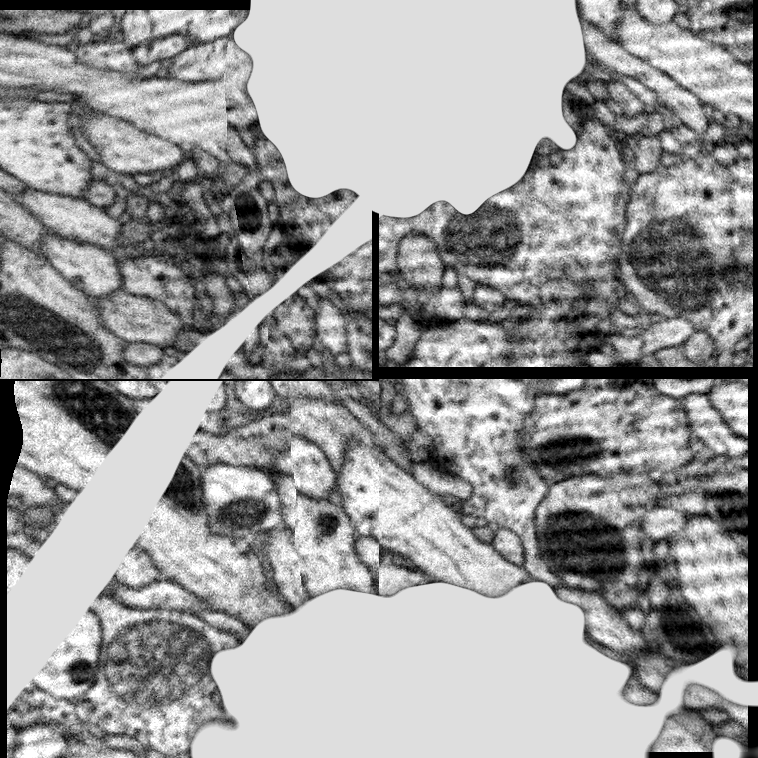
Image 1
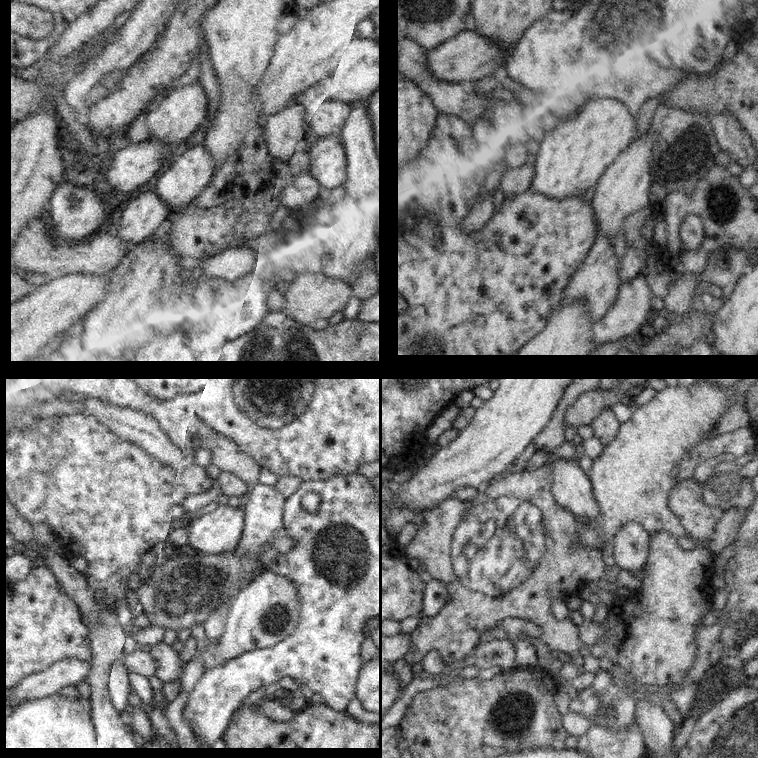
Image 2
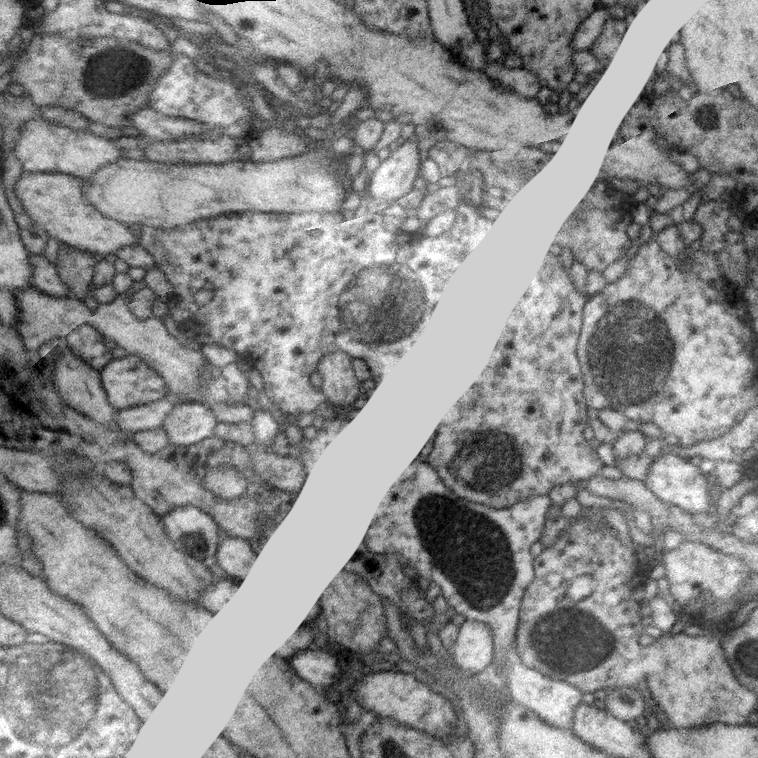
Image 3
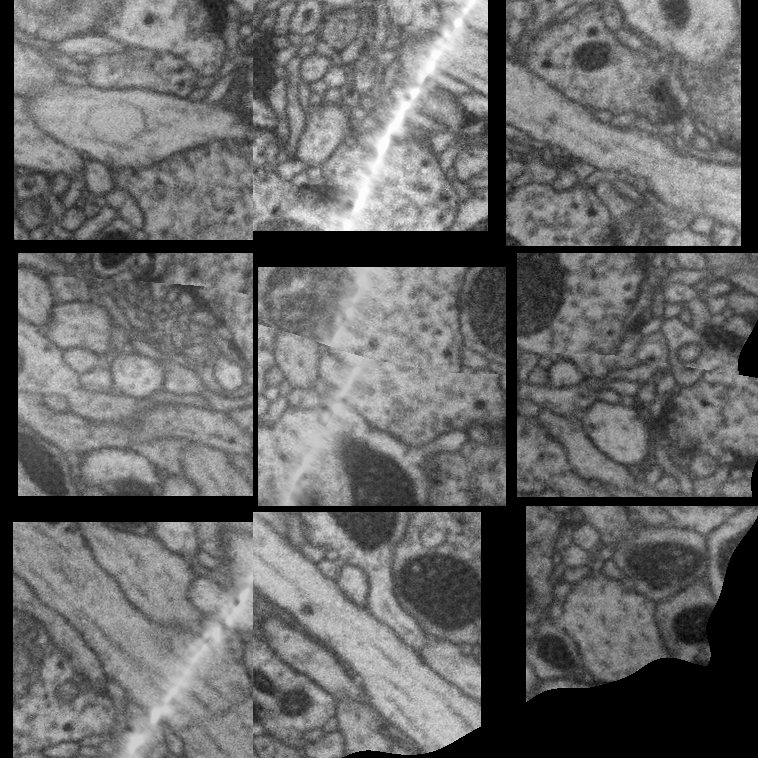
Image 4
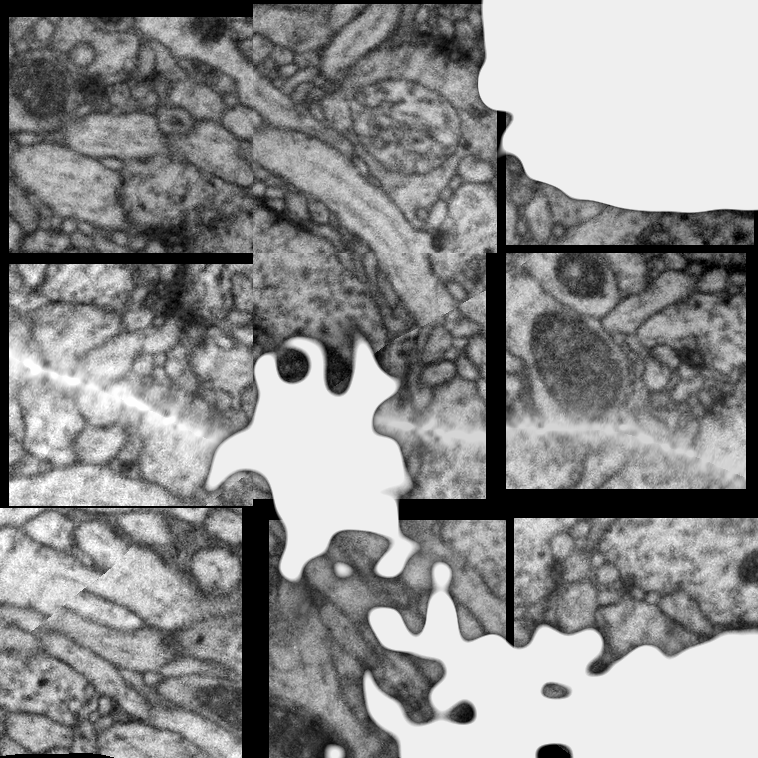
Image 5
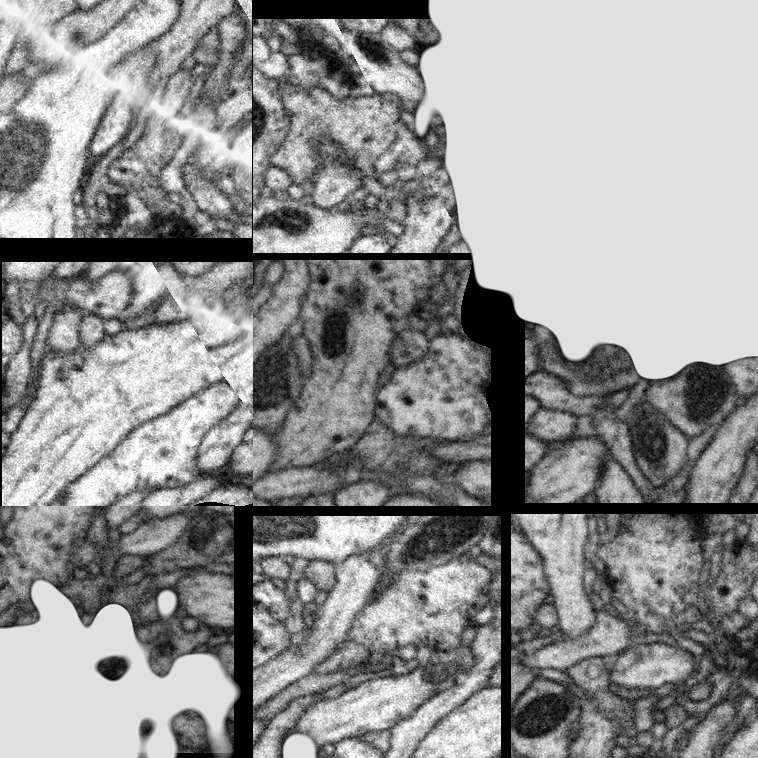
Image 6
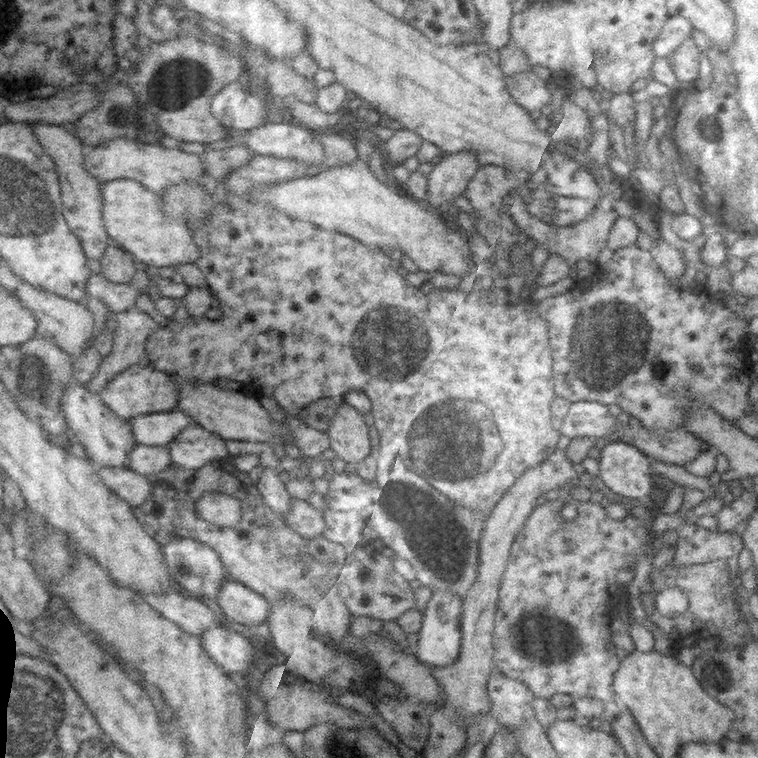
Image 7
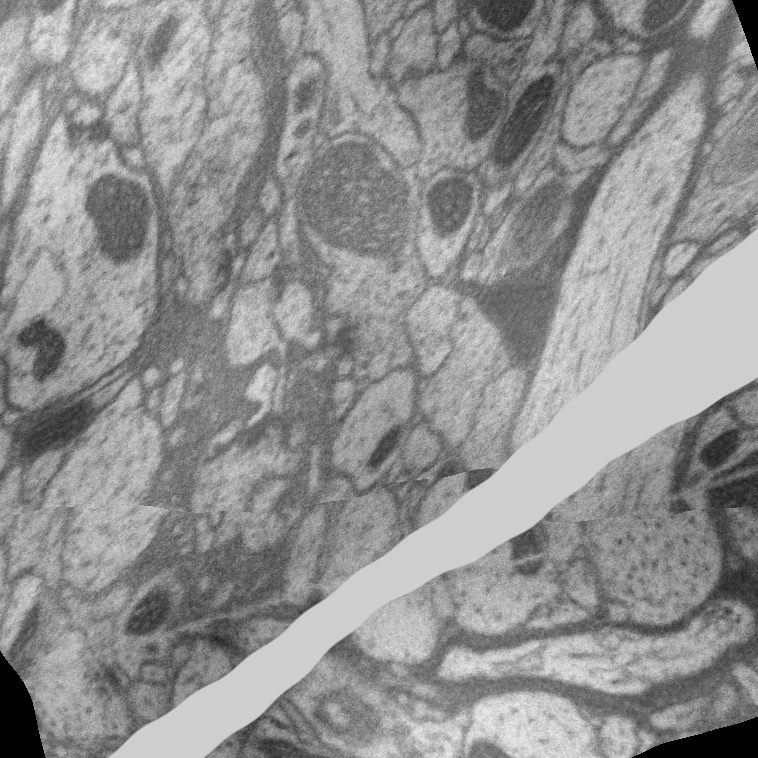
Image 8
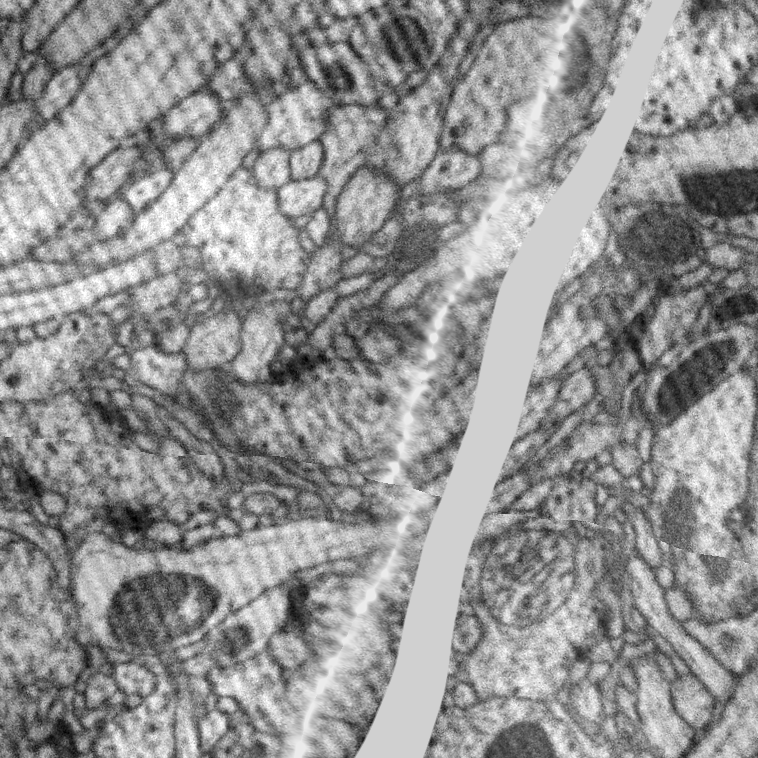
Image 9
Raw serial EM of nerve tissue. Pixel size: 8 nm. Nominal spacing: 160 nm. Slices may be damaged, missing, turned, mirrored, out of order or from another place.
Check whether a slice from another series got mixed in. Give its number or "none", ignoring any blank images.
8

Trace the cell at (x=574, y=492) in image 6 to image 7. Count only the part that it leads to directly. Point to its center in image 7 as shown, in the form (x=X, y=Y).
(x=109, y=441)

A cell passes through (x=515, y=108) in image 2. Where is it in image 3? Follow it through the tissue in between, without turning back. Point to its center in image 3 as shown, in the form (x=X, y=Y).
(x=47, y=278)

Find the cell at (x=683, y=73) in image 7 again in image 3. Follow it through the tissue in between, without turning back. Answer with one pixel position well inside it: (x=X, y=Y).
(x=607, y=48)

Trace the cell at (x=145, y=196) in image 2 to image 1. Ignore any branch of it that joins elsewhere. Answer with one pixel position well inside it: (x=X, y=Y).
(x=306, y=469)

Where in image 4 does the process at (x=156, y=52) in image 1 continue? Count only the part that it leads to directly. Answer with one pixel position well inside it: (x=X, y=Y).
(x=93, y=44)

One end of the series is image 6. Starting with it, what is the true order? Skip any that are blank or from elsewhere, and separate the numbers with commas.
6, 9, 5, 2, 7, 3, 4, 1

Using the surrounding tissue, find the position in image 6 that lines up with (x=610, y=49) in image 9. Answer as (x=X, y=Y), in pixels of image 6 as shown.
(x=444, y=438)

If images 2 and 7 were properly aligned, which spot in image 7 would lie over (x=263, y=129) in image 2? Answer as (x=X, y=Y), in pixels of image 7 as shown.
(x=148, y=513)

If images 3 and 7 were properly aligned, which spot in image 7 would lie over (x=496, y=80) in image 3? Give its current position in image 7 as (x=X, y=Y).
(x=538, y=112)

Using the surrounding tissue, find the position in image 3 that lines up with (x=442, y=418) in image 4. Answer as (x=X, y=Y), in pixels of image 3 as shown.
(x=522, y=469)

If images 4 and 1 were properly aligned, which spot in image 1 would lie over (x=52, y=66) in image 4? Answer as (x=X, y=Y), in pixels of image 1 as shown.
(x=166, y=67)

